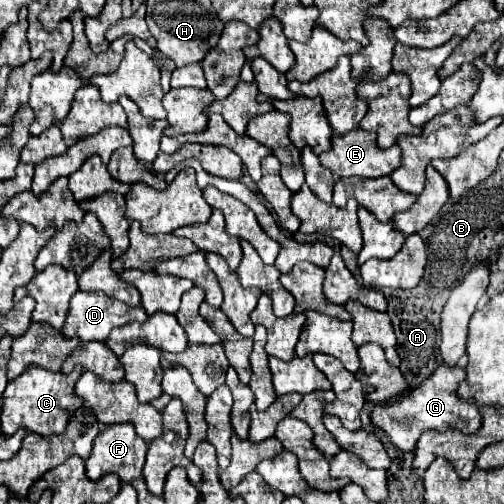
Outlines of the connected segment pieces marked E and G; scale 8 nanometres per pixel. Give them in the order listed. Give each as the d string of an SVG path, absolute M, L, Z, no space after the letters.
M357 128L357 130L351 130L347 134L333 136L333 148L329 152L321 154L319 160L325 168L333 170L333 174L339 178L345 178L345 176L381 178L381 176L387 176L401 166L401 148L397 144L393 144L391 148L379 148L375 132L365 132L365 130Z
M439 364L437 370L429 376L429 380L425 380L417 390L413 390L413 394L403 396L389 406L375 406L371 412L371 420L377 428L385 430L391 442L403 452L413 452L419 436L427 430L457 428L463 434L473 434L481 428L481 412L473 398L469 400L459 398L457 388L459 382L463 380L465 380L465 368Z

